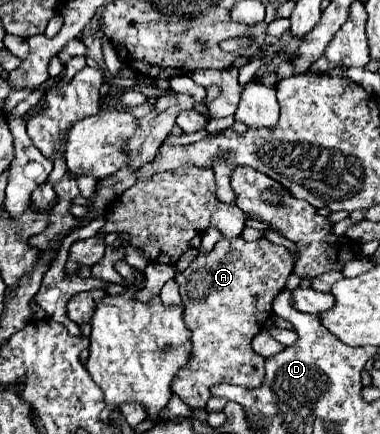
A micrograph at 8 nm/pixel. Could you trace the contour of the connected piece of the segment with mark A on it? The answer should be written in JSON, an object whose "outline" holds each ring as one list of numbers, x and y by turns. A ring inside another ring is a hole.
{"outline":[[242,237,220,239,210,253,200,253,188,269,176,273,174,281,178,283,182,301,184,301,184,323,190,329,190,361,174,375,172,391,190,407,204,407,210,399,210,387,216,383,230,383,256,389,264,383,264,357,252,349,252,339,262,331,266,319,272,313,274,297,286,287,286,281,292,273,294,257,282,247,274,245,268,239,244,241]]}

